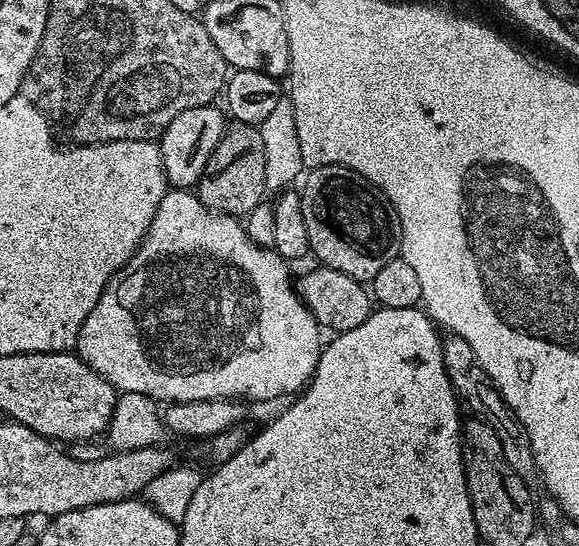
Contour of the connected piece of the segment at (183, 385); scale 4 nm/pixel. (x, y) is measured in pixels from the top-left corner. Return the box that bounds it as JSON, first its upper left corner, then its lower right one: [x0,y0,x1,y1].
[78,188,324,403]

